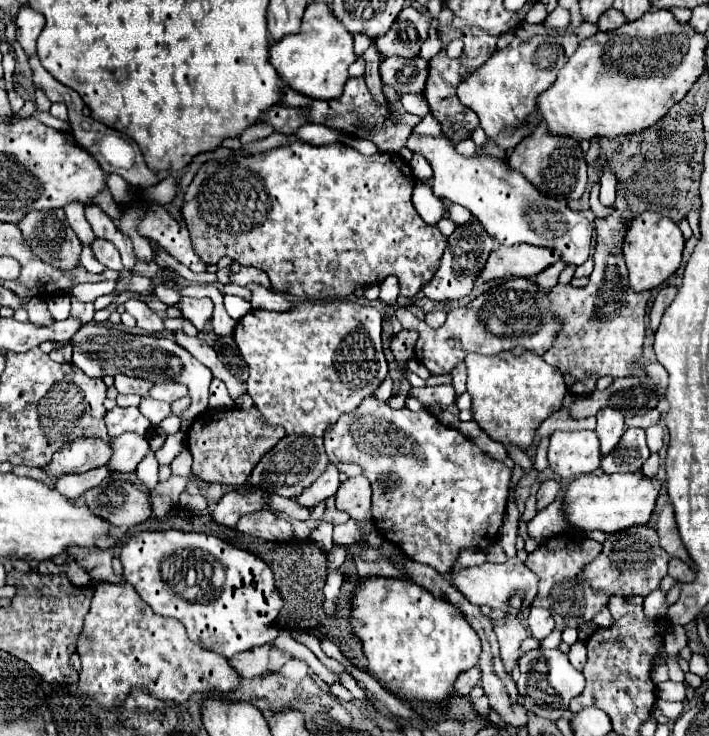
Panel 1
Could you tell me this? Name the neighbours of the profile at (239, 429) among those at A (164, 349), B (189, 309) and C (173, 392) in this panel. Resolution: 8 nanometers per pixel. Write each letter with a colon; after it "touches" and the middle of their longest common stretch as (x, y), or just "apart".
A: touches (200, 414)
B: apart
C: apart

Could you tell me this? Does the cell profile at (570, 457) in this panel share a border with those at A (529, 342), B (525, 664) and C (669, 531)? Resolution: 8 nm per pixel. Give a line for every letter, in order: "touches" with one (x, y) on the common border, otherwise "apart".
A: apart
B: apart
C: apart

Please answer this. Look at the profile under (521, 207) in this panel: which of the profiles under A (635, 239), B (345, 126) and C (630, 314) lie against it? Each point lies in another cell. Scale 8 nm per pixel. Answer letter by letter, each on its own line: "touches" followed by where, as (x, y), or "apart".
A: apart
B: touches (407, 138)
C: touches (593, 241)

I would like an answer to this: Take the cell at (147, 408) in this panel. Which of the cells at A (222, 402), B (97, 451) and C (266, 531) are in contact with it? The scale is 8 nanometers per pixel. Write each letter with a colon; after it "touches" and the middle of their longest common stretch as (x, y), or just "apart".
A: apart
B: apart
C: apart

